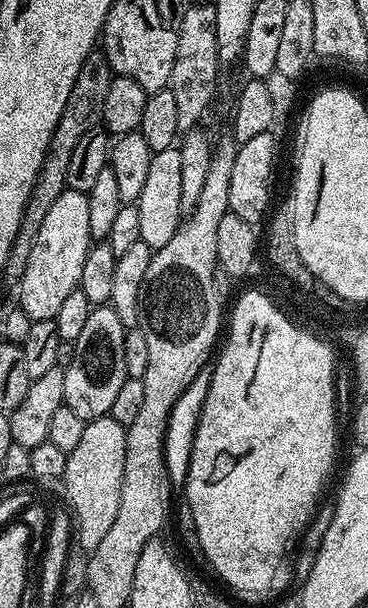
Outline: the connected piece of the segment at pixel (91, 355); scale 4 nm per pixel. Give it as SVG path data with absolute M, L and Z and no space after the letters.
M107 303L91 308L88 320L80 335L72 342L74 354L64 366L64 403L80 415L80 419L91 421L107 416L116 400L116 394L126 382L126 364L124 363L124 339L128 326L120 323L114 306Z

